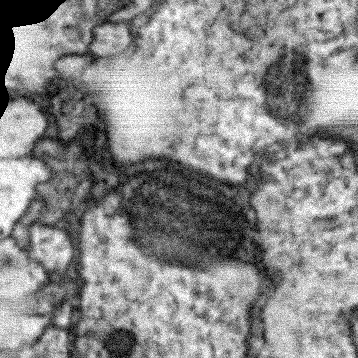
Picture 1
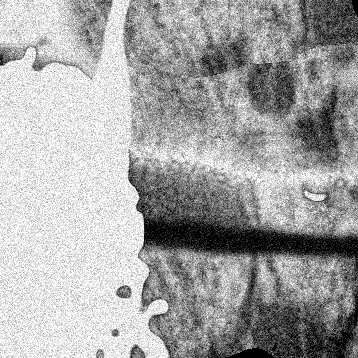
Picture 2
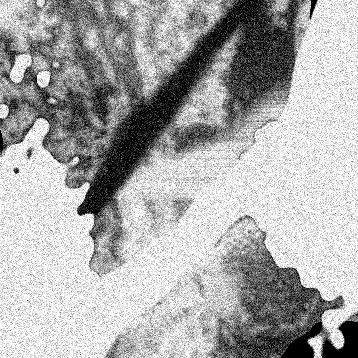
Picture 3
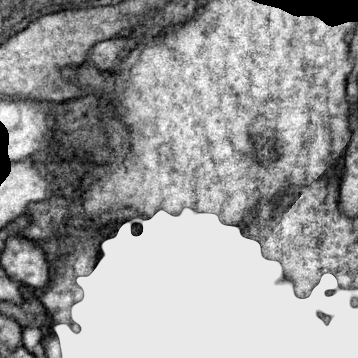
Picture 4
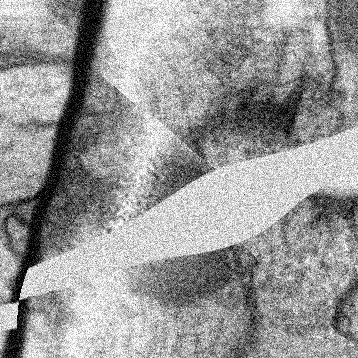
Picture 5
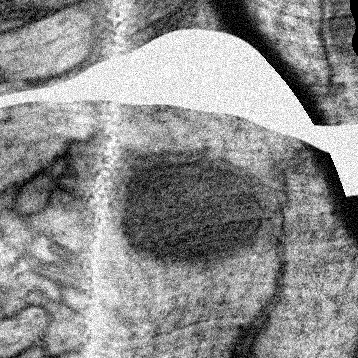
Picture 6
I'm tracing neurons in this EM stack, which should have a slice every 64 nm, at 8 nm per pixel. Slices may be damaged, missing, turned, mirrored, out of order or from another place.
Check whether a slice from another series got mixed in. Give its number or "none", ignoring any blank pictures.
3

